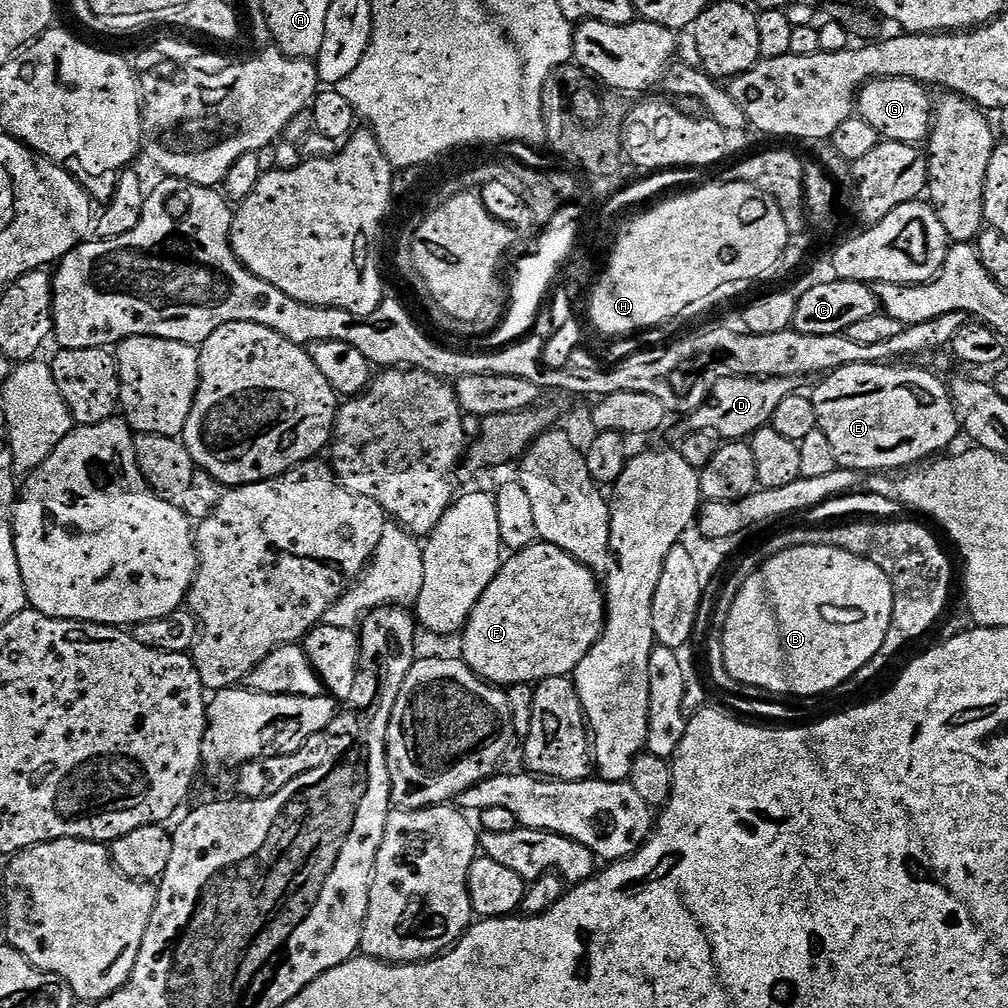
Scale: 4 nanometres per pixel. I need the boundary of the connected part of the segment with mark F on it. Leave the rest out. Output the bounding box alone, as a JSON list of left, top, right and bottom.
[462,542,606,686]

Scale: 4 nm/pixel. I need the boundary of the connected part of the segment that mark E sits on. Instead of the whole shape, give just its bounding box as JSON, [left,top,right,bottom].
[811,362,962,474]

